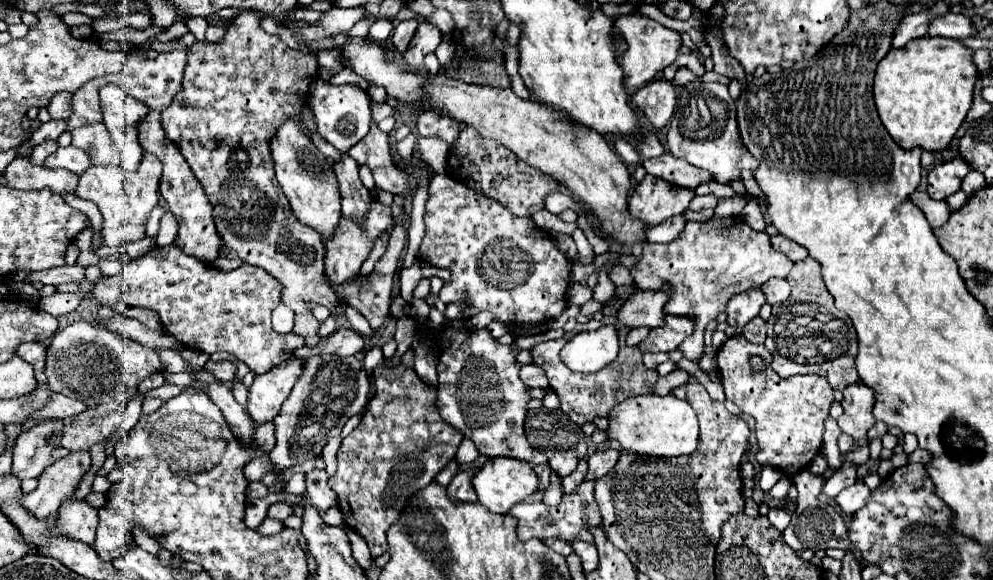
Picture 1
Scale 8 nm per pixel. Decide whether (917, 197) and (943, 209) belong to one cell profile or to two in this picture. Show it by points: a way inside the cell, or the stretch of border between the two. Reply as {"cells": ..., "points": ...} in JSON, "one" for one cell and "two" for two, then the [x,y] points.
{"cells":"one","points":[[930,207]]}

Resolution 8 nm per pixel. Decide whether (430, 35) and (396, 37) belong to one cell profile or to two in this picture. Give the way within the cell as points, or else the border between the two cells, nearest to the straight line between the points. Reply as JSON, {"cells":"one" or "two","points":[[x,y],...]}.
{"cells":"two","points":[[402,55],[407,51],[408,45],[411,43],[411,40],[415,35],[418,23],[420,22],[420,18]]}

